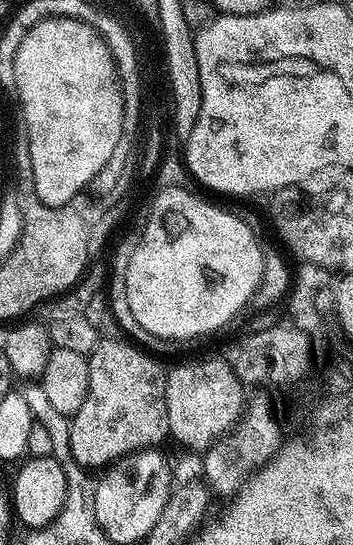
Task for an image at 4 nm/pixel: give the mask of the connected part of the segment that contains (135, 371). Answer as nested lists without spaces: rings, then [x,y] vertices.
[[[99,337],[96,348],[88,355],[88,396],[84,400],[84,404],[80,404],[80,408],[69,419],[71,428],[71,448],[75,454],[79,464],[90,472],[98,472],[103,468],[109,467],[120,458],[126,457],[127,454],[137,454],[140,450],[148,450],[151,448],[161,447],[162,441],[167,441],[170,429],[168,428],[168,412],[166,411],[166,376],[167,371],[162,370],[162,366],[155,355],[145,351],[141,346],[134,345],[129,340],[123,340],[121,337],[101,338]]]

